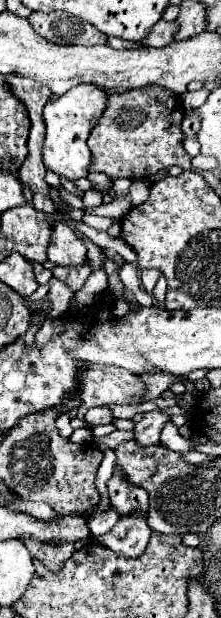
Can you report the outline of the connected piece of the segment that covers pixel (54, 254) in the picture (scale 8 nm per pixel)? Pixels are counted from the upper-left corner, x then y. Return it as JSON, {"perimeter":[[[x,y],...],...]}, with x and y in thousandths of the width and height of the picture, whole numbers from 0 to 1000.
{"perimeter":[[[235,359],[217,421],[271,430],[353,430],[389,417],[389,398],[299,359]]]}

